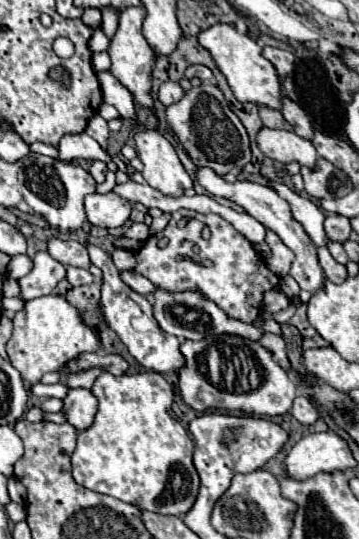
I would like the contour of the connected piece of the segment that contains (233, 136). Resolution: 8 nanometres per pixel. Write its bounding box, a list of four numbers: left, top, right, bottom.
[166,83,252,175]

